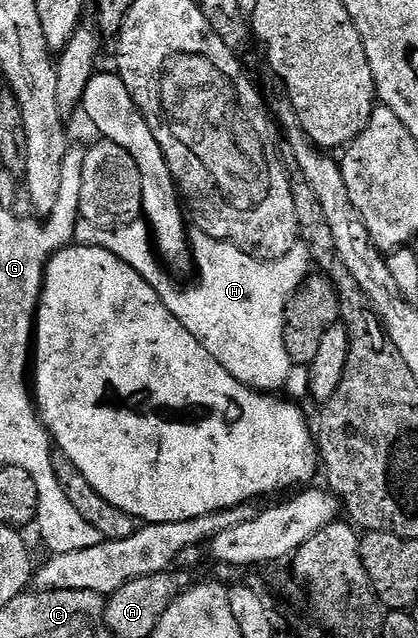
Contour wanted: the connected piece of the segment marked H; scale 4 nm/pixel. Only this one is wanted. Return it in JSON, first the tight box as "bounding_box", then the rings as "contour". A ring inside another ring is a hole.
{"bounding_box":[74,220,312,394],"contour":[[[79,220],[74,241],[79,245],[98,245],[112,251],[136,275],[140,275],[160,295],[164,307],[192,331],[194,338],[228,371],[250,389],[273,394],[282,391],[290,377],[292,362],[284,347],[286,308],[294,292],[312,273],[310,253],[299,243],[275,261],[258,261],[232,243],[212,239],[207,233],[189,234],[193,268],[198,268],[198,282],[181,289],[168,274],[152,240],[145,220],[133,221],[118,229],[96,229],[92,223]]]}

